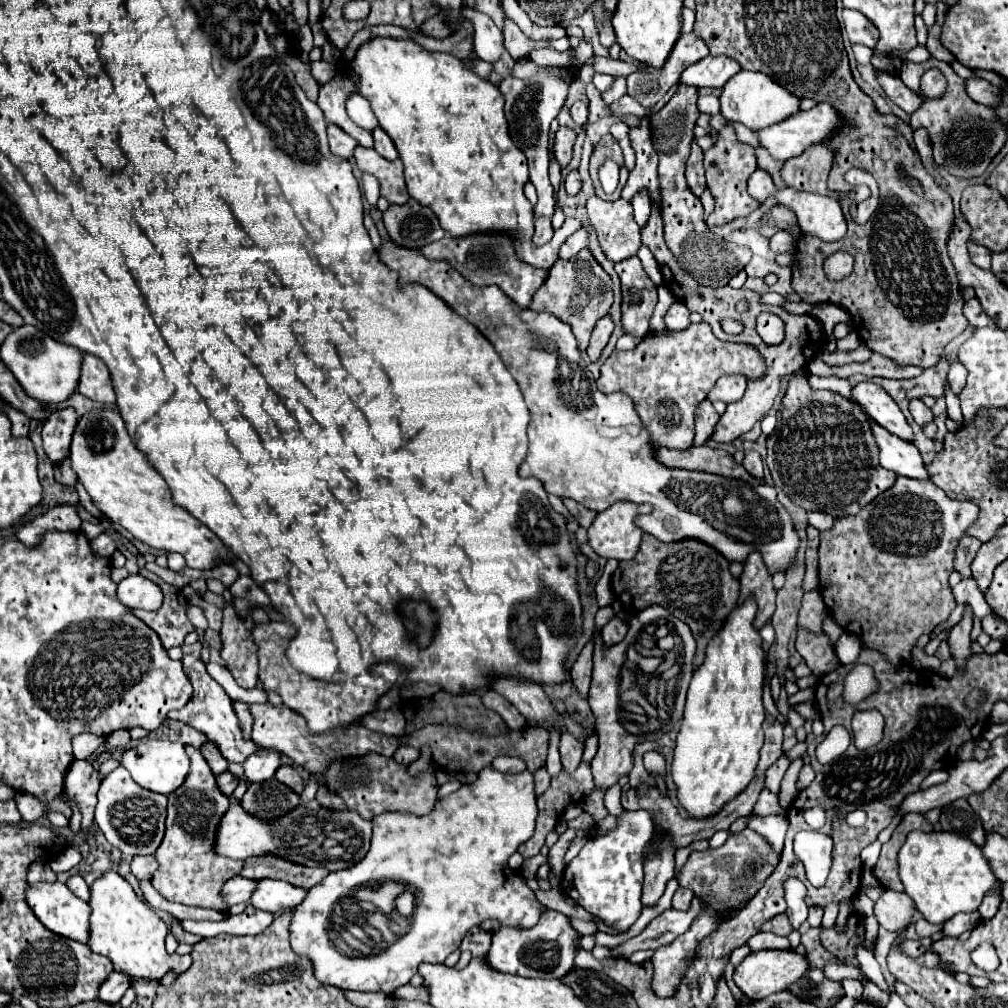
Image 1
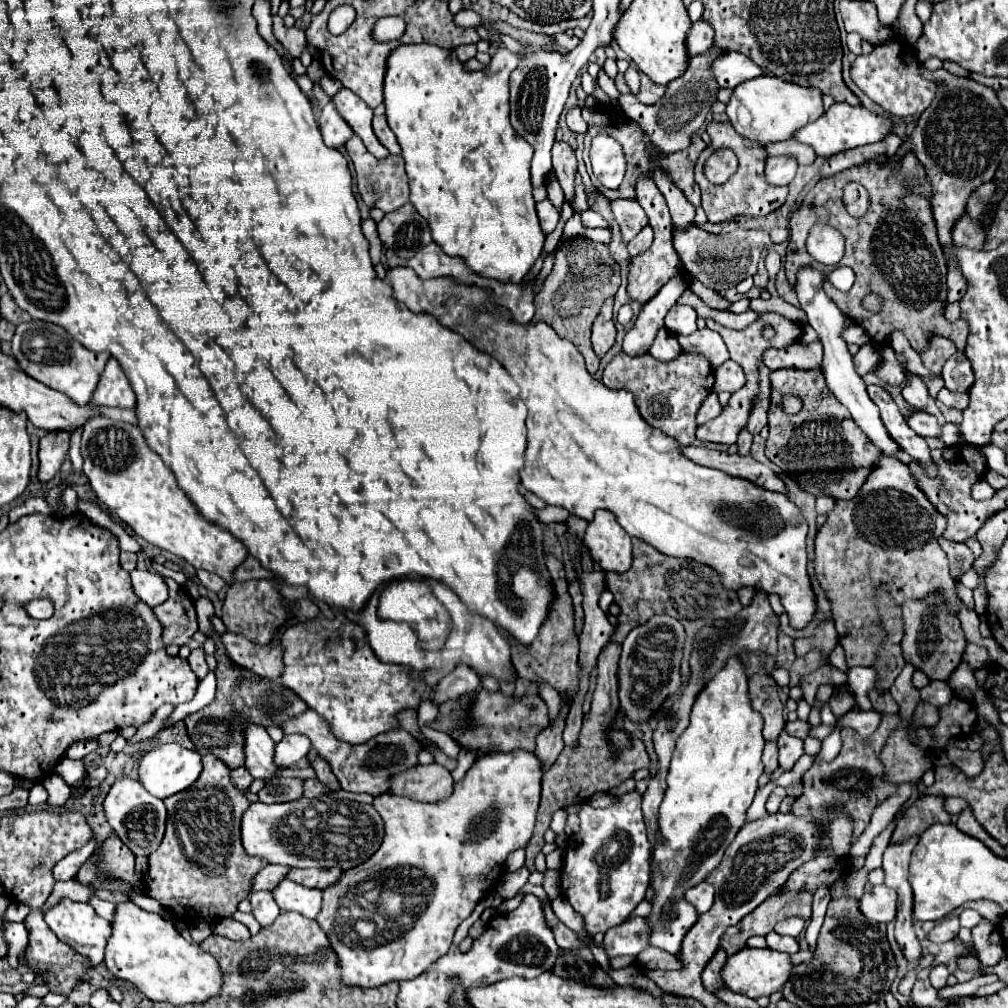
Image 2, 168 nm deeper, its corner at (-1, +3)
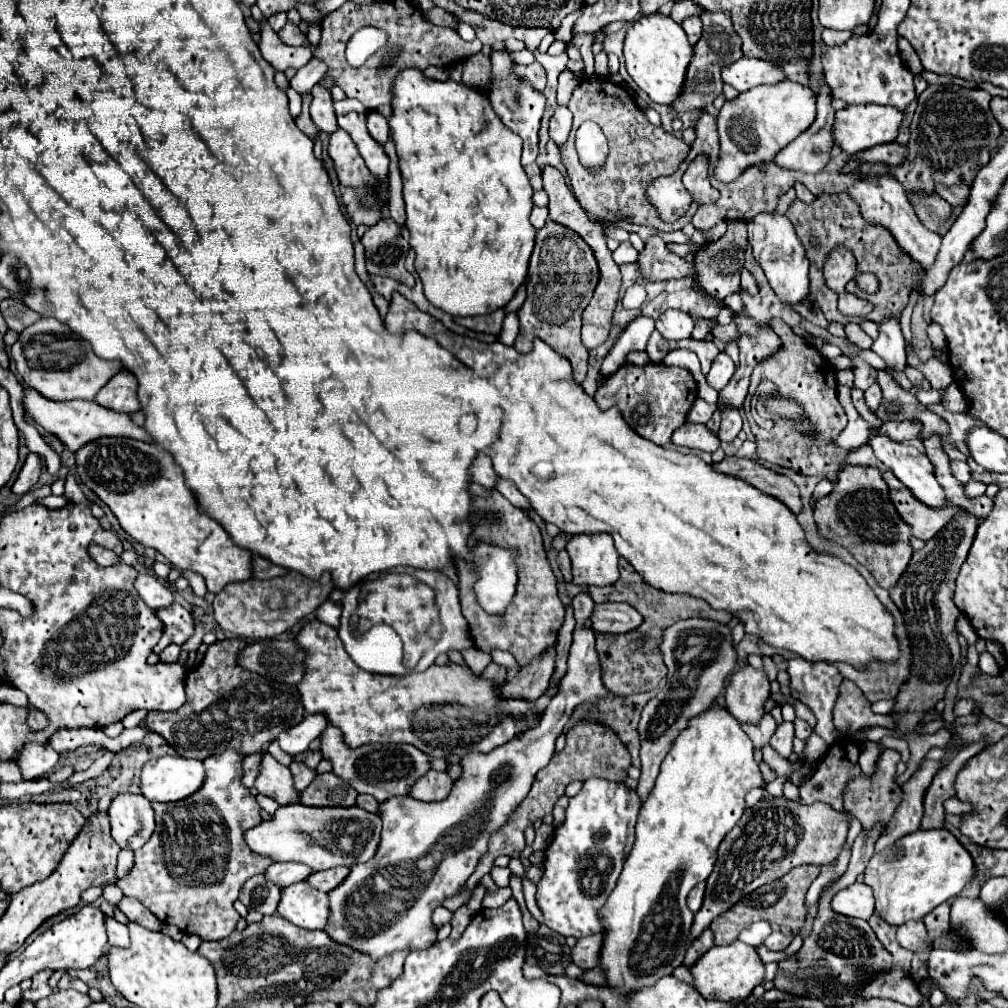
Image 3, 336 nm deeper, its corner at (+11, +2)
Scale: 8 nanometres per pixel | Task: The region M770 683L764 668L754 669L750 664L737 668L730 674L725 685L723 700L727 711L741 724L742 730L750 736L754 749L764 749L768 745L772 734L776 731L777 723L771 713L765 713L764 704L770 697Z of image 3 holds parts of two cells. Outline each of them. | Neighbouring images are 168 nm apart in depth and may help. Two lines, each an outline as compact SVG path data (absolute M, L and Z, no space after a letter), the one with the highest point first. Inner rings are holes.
M750 664L737 668L730 674L727 685L725 685L723 700L727 711L732 714L734 719L740 724L756 725L765 716L764 704L770 697L770 683L764 668L754 669Z
M765 713L762 720L756 725L741 724L742 730L750 736L754 749L764 749L768 745L772 734L776 731L777 725L771 713Z

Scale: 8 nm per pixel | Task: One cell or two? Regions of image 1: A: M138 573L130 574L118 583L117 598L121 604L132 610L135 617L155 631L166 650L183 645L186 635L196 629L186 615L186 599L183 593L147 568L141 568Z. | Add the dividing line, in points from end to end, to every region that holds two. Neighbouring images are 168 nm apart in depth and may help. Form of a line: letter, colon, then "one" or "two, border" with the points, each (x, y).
A: two, border (139, 574), (152, 580), (159, 587), (163, 598), (155, 609), (132, 610)

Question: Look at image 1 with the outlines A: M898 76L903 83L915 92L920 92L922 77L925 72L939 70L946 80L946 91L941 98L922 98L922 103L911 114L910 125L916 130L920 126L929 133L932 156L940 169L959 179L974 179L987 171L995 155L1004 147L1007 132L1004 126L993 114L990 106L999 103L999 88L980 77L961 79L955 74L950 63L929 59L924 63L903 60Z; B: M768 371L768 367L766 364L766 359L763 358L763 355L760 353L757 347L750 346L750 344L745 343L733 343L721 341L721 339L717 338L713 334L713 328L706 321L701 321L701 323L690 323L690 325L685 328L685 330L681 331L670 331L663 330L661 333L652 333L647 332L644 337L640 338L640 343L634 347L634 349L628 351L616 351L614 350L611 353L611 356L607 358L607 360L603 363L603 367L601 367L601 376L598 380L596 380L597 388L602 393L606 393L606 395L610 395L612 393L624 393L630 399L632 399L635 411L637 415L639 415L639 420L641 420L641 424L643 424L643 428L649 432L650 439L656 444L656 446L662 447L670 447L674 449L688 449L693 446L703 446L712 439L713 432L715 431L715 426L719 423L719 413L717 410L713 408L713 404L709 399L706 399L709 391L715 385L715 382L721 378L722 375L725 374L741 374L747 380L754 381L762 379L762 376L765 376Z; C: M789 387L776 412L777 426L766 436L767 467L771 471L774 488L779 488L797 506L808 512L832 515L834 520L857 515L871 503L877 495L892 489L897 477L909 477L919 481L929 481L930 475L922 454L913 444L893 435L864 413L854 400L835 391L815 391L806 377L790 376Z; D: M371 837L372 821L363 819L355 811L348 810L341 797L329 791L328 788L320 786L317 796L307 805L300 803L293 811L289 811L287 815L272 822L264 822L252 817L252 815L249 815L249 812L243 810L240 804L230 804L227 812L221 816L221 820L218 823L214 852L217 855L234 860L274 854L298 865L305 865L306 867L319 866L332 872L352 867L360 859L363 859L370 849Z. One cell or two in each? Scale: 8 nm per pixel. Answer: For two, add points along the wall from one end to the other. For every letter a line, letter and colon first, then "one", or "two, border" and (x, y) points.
A: two, border (964, 80), (963, 86), (966, 94), (973, 100), (989, 106)
B: two, border (705, 397), (696, 406), (694, 411), (694, 443)
C: two, border (868, 417), (879, 451), (878, 462), (897, 476)
D: two, border (315, 799), (317, 803), (329, 807), (333, 811), (347, 810)

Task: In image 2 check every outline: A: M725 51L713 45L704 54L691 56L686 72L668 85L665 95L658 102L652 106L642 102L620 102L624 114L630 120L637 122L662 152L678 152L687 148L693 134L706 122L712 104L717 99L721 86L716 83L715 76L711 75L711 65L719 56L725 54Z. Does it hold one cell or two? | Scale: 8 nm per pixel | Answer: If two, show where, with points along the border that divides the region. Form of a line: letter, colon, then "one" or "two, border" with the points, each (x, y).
A: one

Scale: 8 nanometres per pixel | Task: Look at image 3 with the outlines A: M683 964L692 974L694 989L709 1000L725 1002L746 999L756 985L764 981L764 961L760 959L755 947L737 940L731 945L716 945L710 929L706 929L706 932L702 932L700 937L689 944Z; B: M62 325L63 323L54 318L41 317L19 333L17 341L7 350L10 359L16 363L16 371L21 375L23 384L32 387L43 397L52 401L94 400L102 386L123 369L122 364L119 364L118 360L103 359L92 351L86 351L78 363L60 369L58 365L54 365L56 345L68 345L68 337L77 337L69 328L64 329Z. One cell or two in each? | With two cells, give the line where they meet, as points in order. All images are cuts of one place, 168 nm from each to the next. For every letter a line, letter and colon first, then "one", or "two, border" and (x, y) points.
A: two, border (715, 944), (702, 956), (689, 969)
B: one

